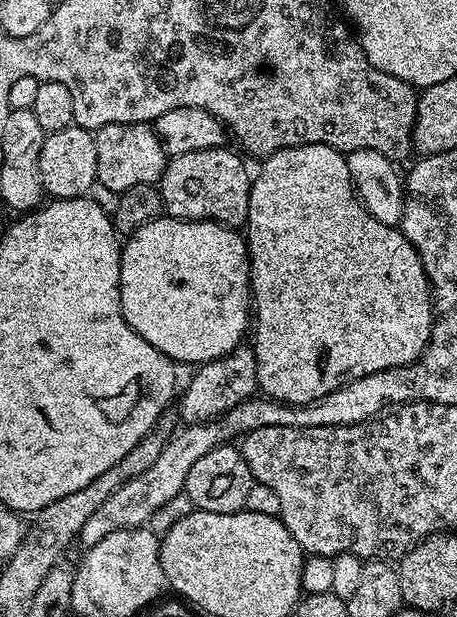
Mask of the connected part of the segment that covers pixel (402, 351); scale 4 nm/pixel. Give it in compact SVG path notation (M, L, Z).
M294 145L279 149L273 155L262 158L259 174L254 174L249 195L249 211L245 226L247 254L251 260L251 299L253 302L253 348L257 363L257 383L264 398L279 401L283 405L308 405L351 381L377 371L396 369L411 365L422 357L431 338L435 322L435 307L431 295L431 280L409 239L402 229L381 223L369 215L367 208L359 201L349 175L346 156L328 145Z

